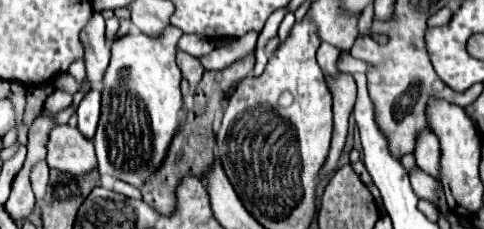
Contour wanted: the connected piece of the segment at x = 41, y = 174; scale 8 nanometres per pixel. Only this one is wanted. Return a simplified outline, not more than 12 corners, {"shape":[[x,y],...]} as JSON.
{"shape":[[48,165],[32,167],[30,181],[36,199],[42,199],[48,185]]}

